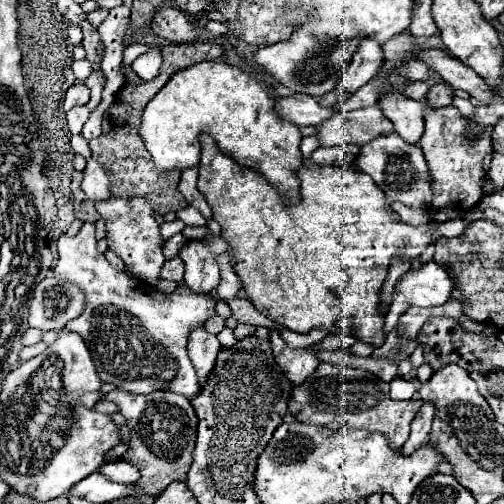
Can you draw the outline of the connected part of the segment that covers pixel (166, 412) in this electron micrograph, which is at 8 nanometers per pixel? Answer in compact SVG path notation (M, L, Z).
M114 389L104 395L106 401L118 405L120 413L128 419L130 445L124 455L126 461L140 469L138 487L140 493L160 495L172 481L184 481L192 463L192 449L196 445L198 417L190 405L190 399L172 391L156 391L150 395L132 395L122 389Z

